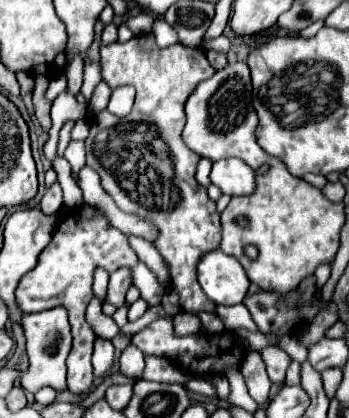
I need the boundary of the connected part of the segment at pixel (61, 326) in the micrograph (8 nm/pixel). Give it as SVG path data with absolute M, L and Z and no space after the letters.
M51 308L37 314L25 314L23 316L23 330L27 336L27 356L29 356L29 368L25 372L19 372L17 380L27 392L37 392L43 386L51 386L57 392L67 390L65 384L65 358L71 350L71 330L67 322L65 308Z

